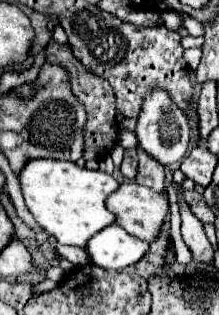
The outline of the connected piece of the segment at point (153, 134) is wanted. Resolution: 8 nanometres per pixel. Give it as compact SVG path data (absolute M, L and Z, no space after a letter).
M156 89L148 93L145 100L143 100L143 104L141 104L141 112L137 116L135 136L139 140L137 146L143 152L147 152L147 156L153 156L153 160L157 160L163 166L173 166L187 152L189 122L187 122L187 116L172 102L168 93L164 90Z

